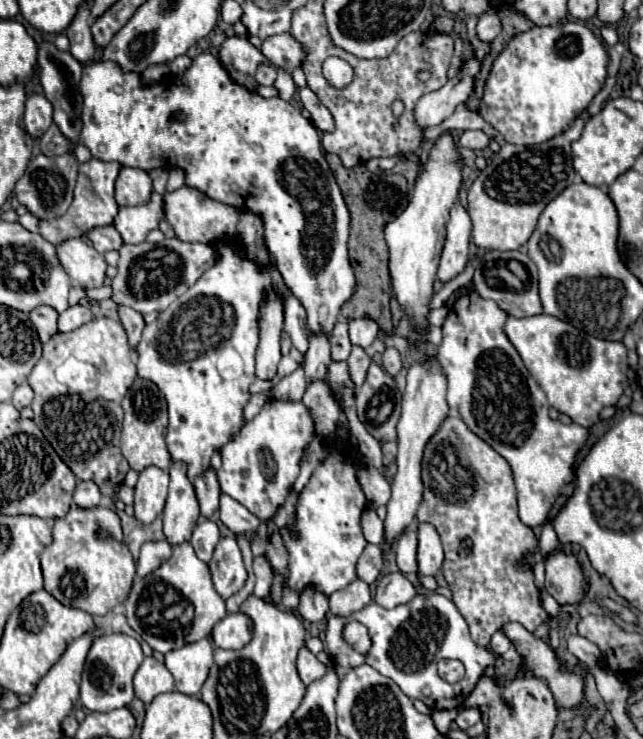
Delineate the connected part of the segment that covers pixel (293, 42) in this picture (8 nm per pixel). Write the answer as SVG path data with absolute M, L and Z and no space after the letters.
M276 34L266 38L262 42L262 54L268 58L270 64L288 72L302 66L306 58L302 44L292 34Z

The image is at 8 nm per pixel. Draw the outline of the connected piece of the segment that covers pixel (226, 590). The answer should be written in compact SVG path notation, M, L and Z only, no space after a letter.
M222 538L208 566L214 588L224 600L228 600L246 584L248 572L242 562L242 554L236 544L236 538Z

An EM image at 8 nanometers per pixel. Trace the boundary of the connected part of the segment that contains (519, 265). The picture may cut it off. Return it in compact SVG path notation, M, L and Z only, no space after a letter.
M484 252L480 256L480 262L476 264L474 278L472 278L472 290L478 292L482 298L494 300L502 310L516 318L524 316L536 316L542 314L542 304L538 296L538 272L532 260L518 252Z

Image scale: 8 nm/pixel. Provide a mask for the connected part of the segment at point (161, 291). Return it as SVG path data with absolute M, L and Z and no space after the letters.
M164 238L160 244L124 244L120 248L118 274L112 280L112 300L120 306L130 306L140 314L162 312L174 298L182 296L208 268L214 266L218 254L210 244L182 242L178 238Z

